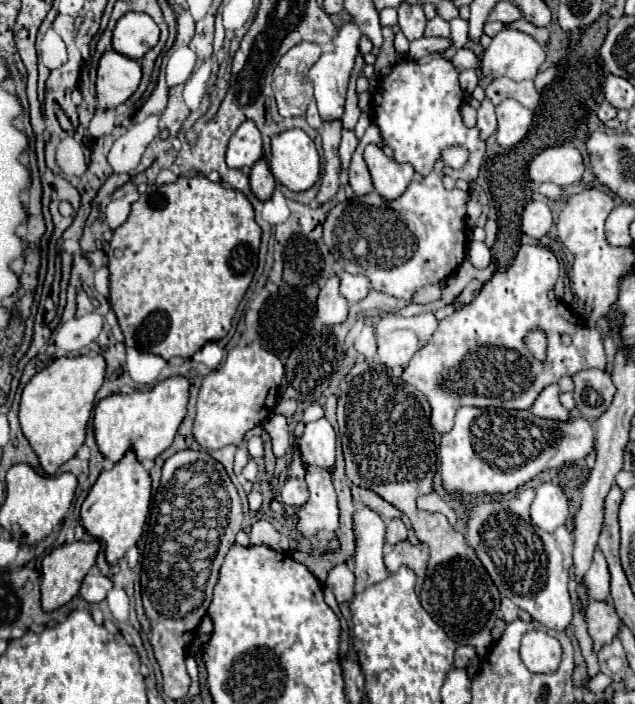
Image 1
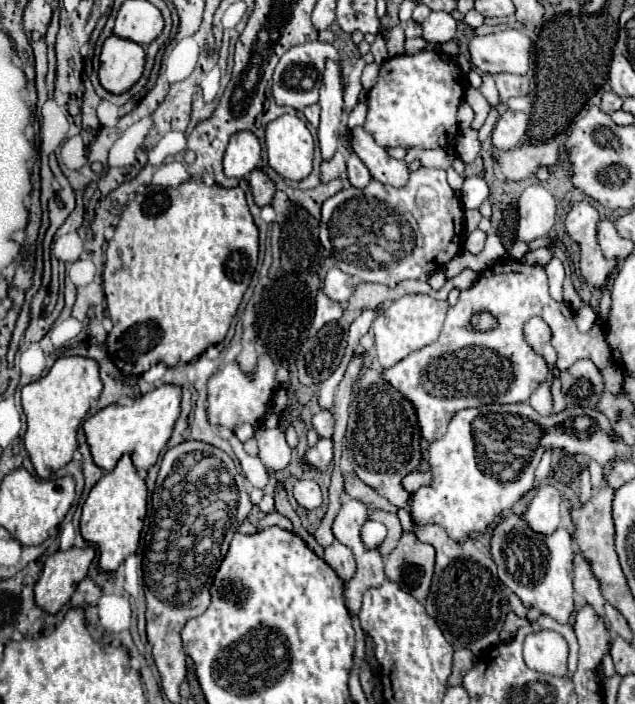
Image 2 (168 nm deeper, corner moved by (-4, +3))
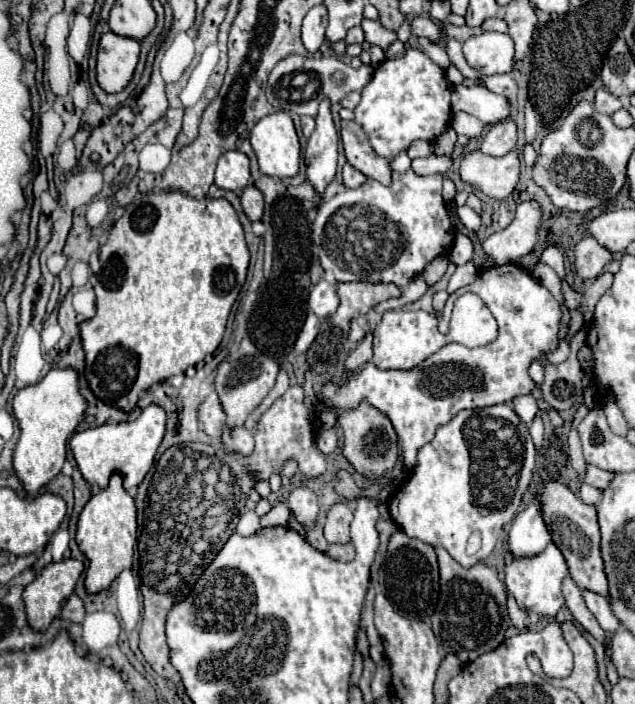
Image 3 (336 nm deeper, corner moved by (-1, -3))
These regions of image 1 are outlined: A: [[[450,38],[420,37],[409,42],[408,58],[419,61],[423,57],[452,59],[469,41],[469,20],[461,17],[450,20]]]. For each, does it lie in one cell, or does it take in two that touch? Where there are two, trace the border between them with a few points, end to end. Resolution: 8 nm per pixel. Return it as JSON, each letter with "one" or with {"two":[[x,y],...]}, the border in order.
{"A":{"two":[[449,38],[448,46],[443,50],[435,52],[432,56]]}}

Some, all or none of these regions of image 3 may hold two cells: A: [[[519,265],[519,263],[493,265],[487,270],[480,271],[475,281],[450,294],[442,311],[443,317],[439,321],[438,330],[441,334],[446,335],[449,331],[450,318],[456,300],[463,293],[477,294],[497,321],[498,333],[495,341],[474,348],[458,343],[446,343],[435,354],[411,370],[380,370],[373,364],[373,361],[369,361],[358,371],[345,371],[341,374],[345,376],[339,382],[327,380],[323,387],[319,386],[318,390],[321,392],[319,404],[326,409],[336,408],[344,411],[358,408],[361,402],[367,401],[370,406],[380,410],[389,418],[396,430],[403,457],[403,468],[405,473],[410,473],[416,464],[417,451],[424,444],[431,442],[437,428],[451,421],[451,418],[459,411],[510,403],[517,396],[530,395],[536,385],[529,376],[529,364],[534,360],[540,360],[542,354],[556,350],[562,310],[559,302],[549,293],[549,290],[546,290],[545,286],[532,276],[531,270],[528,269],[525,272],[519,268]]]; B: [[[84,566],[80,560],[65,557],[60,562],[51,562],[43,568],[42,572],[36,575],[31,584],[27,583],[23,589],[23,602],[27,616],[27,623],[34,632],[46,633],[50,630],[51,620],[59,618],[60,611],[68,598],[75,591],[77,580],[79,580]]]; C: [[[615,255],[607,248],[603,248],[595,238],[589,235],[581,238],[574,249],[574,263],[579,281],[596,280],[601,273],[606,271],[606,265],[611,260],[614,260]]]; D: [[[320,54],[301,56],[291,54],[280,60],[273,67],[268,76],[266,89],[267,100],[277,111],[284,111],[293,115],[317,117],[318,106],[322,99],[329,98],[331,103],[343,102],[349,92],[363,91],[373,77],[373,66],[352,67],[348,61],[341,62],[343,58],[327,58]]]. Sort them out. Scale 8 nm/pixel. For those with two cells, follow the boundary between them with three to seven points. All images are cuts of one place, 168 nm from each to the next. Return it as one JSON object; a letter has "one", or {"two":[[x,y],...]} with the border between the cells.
{"A":"one","B":"one","C":"one","D":"one"}

